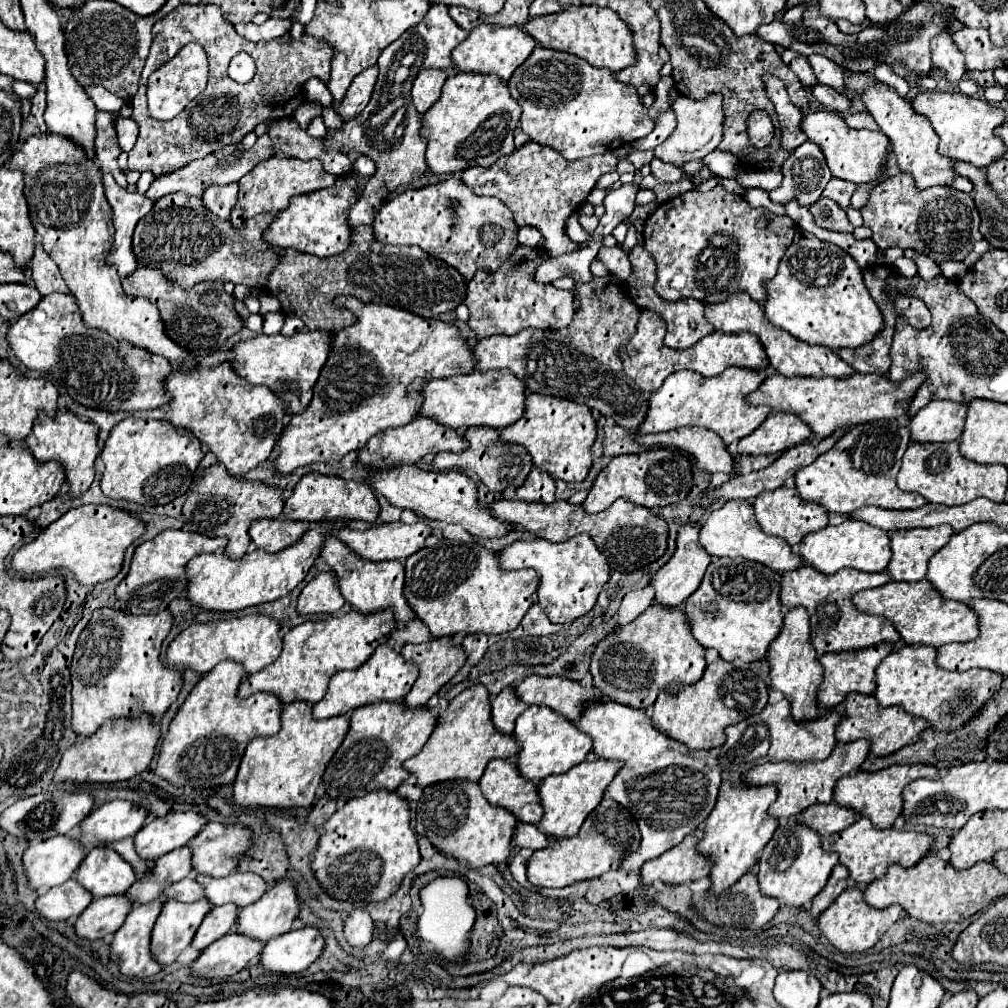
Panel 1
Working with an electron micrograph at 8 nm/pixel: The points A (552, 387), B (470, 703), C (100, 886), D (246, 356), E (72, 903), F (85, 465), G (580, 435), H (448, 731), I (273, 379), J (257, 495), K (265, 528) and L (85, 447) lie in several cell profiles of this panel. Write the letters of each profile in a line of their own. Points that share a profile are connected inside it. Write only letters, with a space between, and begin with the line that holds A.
A
B H
C
D I
E
F L
G
J
K

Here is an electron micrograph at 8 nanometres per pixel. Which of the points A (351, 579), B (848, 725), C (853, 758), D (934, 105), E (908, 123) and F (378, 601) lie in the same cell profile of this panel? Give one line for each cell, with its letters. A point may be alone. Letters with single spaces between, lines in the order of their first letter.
A F
B
C
D
E

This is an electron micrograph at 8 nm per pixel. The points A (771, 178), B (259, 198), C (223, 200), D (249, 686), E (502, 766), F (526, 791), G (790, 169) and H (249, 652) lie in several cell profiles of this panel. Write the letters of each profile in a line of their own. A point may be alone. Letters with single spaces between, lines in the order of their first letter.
A
B
C
D
E F
G
H

